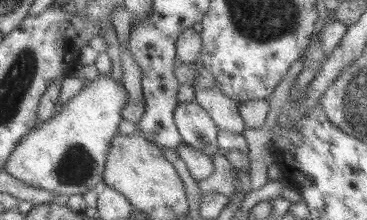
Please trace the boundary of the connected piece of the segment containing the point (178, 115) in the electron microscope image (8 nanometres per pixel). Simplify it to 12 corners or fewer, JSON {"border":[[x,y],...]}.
{"border":[[197,102],[178,103],[174,124],[184,144],[217,153],[216,125]]}

